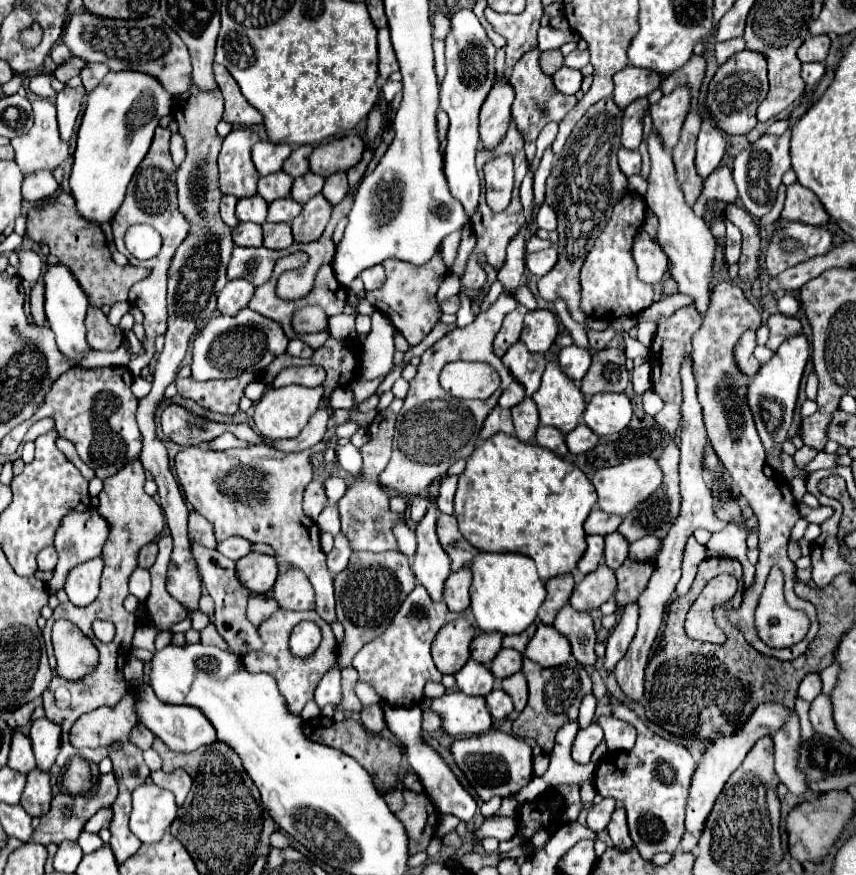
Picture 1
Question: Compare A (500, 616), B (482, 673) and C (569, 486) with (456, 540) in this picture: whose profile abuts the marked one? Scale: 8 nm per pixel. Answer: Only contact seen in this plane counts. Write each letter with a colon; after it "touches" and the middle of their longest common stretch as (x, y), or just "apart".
A: touches (473, 558)
B: apart
C: touches (463, 535)

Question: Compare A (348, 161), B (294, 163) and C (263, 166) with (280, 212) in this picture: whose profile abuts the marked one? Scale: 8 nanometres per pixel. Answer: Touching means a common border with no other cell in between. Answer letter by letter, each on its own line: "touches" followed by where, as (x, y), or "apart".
A: apart
B: apart
C: apart

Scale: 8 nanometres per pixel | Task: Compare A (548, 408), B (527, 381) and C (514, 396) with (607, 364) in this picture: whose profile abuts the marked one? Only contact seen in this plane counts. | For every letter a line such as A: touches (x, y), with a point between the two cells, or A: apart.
A: touches (581, 392)
B: apart
C: apart

